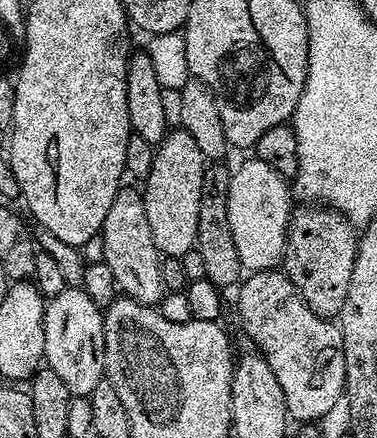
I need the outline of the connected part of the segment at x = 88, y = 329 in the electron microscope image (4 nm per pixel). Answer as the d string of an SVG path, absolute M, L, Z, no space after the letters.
M65 287L58 297L44 305L44 363L66 384L74 397L92 394L94 385L105 378L104 311L84 291L83 287Z

